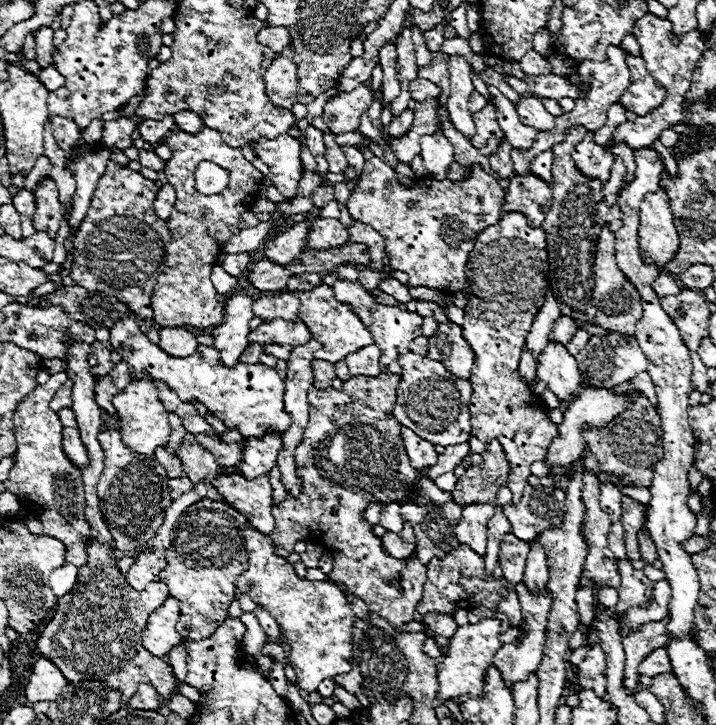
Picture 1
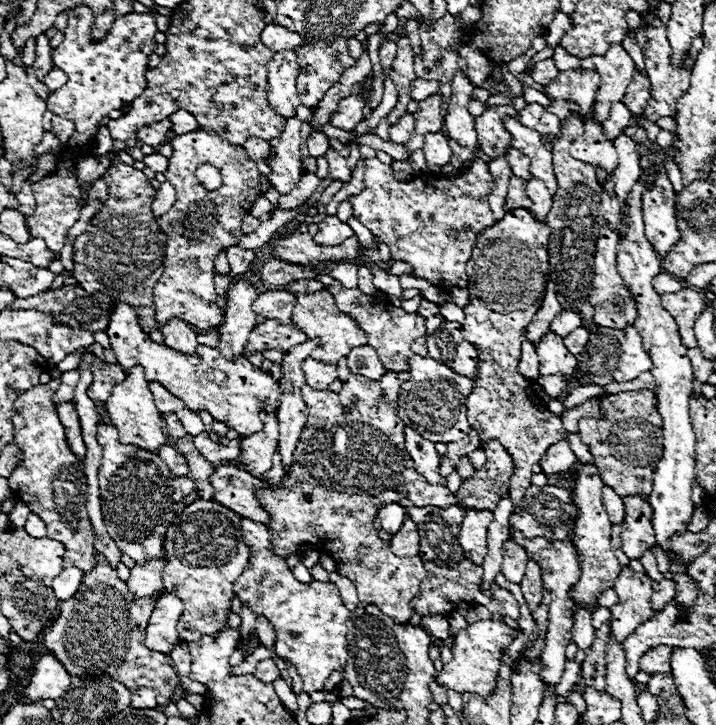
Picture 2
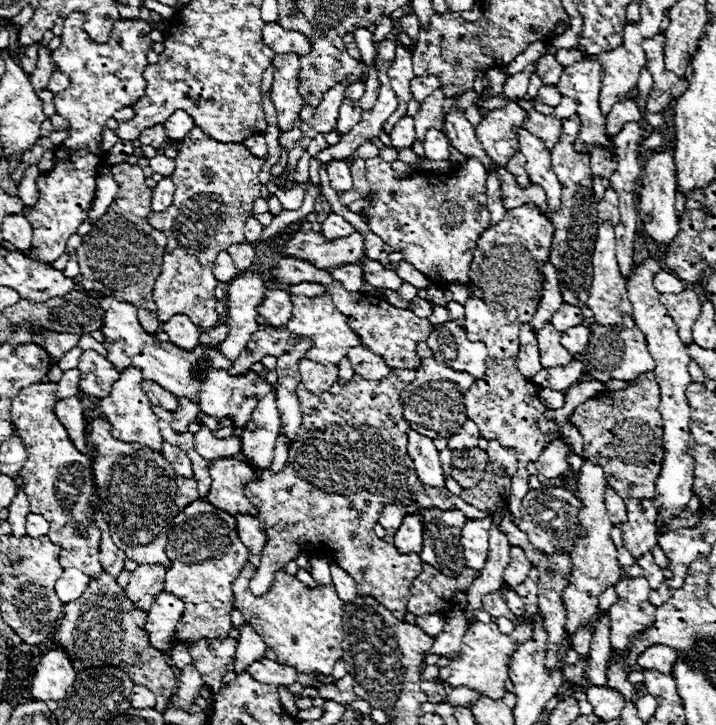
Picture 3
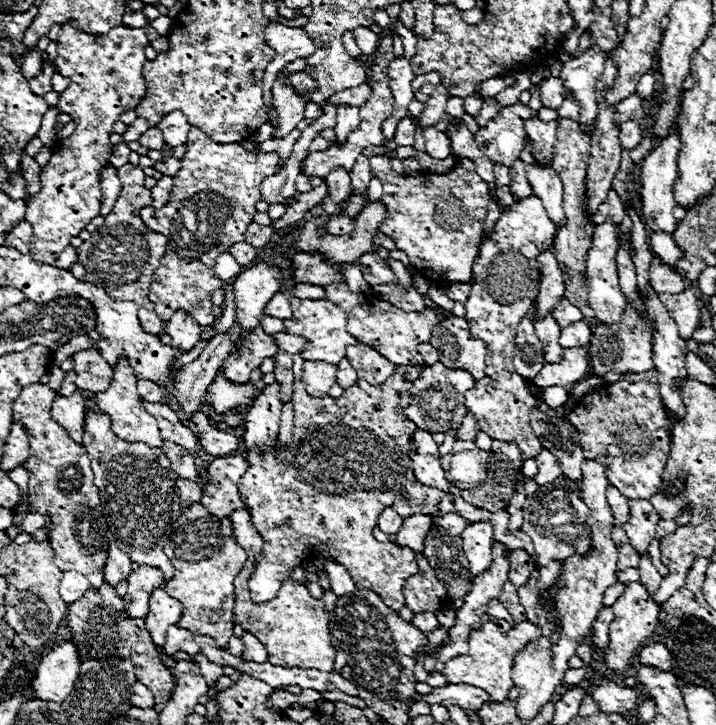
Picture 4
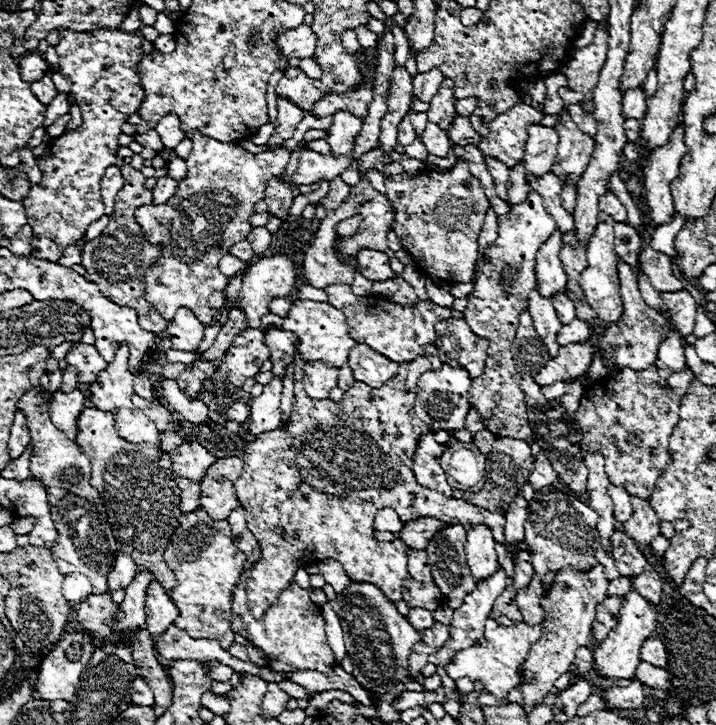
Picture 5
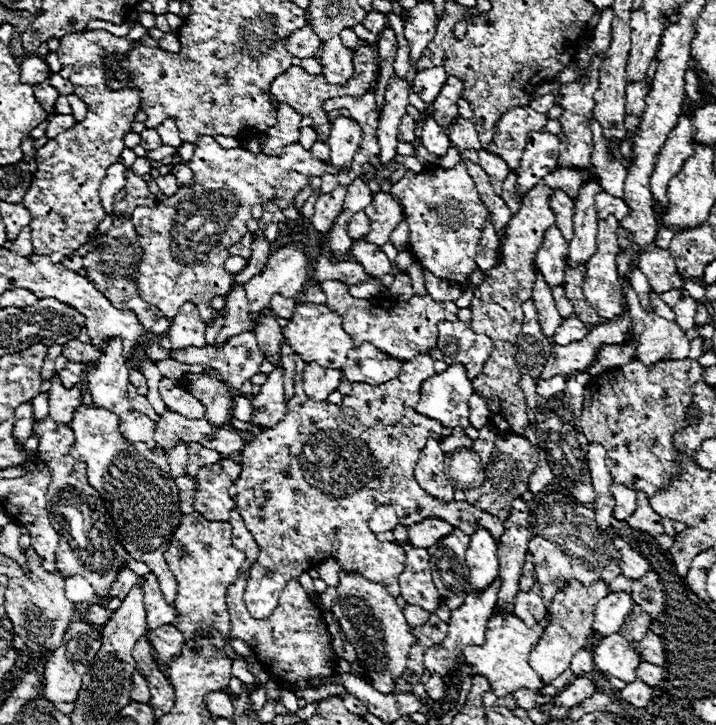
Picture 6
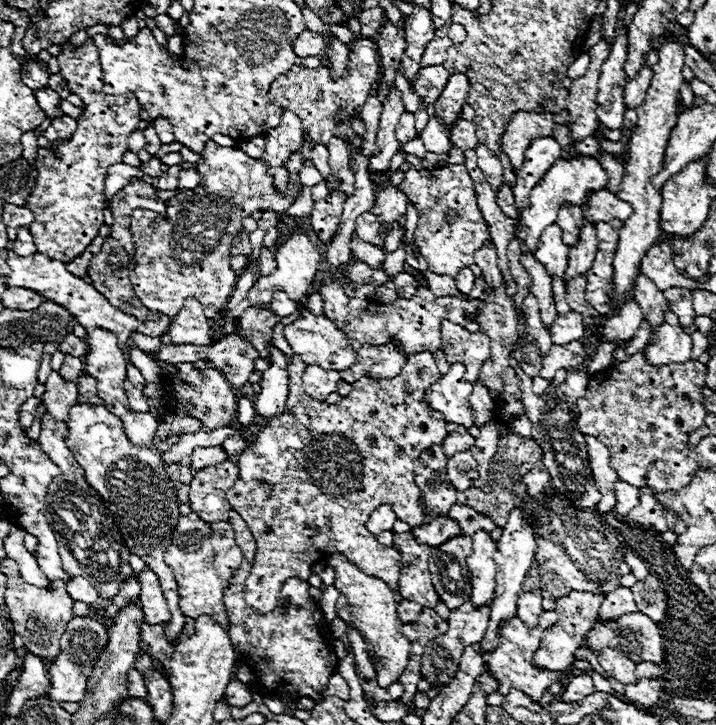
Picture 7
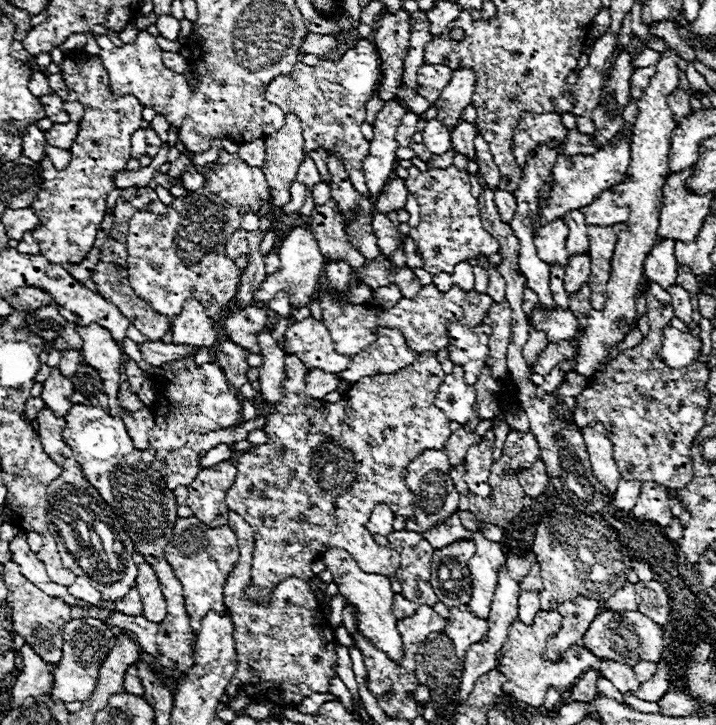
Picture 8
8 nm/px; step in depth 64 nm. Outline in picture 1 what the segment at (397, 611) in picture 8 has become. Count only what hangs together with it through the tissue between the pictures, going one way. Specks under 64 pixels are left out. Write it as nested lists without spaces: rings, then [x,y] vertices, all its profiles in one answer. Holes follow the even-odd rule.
[[[428,612],[428,614],[424,616],[424,622],[426,622],[438,636],[446,636],[446,638],[454,636],[454,632],[456,632],[456,628],[458,628],[458,624],[454,622],[452,616],[448,616],[448,614],[438,614],[438,612]]]

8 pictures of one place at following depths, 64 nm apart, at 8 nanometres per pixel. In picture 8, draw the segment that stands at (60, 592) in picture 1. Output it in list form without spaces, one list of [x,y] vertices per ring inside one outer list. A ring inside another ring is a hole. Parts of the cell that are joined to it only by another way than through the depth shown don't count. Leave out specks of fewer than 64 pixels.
[[[76,578],[72,586],[68,586],[68,592],[74,596],[74,598],[80,598],[92,606],[98,606],[100,604],[100,592],[92,586],[92,582],[88,578]]]

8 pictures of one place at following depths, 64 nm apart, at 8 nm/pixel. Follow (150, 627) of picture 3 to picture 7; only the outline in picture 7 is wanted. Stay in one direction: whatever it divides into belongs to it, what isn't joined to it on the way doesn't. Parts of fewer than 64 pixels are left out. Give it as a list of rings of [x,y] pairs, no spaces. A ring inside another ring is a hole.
[[[146,568],[138,576],[138,580],[140,580],[140,586],[142,586],[140,602],[142,602],[142,608],[144,608],[146,622],[148,624],[166,624],[170,620],[170,610],[168,610],[166,600],[162,596],[160,582],[158,582],[156,574],[150,568]]]

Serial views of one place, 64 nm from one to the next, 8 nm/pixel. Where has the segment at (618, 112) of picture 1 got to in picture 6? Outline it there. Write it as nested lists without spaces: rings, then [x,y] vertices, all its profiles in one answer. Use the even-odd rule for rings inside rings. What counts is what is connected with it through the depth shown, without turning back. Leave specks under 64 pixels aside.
[[[638,82],[638,84],[628,84],[626,86],[626,114],[634,114],[634,116],[642,116],[642,110],[646,106],[644,98],[648,94],[648,86],[646,82]]]

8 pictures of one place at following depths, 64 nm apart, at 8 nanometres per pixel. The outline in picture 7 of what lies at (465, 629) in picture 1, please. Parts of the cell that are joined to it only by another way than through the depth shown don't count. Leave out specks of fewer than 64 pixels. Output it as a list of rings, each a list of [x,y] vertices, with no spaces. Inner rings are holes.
[[[546,610],[540,620],[538,620],[538,626],[536,628],[526,628],[522,624],[522,620],[518,620],[516,616],[510,618],[510,620],[502,620],[500,622],[500,628],[498,628],[498,638],[500,638],[500,644],[496,650],[492,652],[482,652],[482,658],[484,662],[488,664],[488,672],[498,680],[498,692],[500,694],[508,694],[512,688],[524,692],[526,696],[530,696],[534,702],[540,700],[542,692],[550,686],[550,682],[558,680],[562,674],[554,674],[554,672],[542,672],[538,668],[532,666],[532,654],[538,650],[538,644],[542,640],[542,634],[546,628],[550,628],[554,622],[558,620],[558,614],[552,612],[552,610]]]

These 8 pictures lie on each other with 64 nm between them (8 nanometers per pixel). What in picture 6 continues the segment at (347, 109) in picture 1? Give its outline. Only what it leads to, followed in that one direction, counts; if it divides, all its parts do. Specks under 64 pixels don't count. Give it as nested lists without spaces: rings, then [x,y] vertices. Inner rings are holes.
[[[338,116],[332,122],[332,130],[328,136],[328,144],[330,144],[330,162],[336,168],[348,170],[352,156],[358,152],[362,140],[362,128],[356,120],[346,118],[346,116]]]

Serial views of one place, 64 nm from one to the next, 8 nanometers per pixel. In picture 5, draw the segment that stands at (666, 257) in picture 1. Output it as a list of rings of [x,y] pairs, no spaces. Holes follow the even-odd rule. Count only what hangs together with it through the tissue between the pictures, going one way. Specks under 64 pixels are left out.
[[[680,124],[664,146],[652,150],[644,164],[644,188],[648,220],[652,226],[664,226],[672,222],[674,200],[670,194],[670,182],[676,180],[680,160],[688,152],[684,144],[684,126]]]

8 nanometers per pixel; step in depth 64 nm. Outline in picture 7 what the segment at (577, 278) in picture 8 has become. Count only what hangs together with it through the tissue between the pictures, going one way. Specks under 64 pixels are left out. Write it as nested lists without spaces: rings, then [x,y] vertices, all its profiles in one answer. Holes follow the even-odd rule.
[[[584,220],[578,242],[574,246],[570,246],[568,268],[566,268],[564,280],[588,272],[588,268],[596,256],[596,244],[598,244],[598,240],[596,240],[596,232],[594,232],[594,222]]]

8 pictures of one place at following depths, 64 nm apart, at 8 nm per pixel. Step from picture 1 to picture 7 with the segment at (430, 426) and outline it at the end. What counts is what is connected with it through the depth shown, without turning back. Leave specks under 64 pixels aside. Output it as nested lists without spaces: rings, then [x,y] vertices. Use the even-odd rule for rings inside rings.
[[[452,364],[450,370],[428,388],[424,400],[432,410],[440,412],[446,422],[470,428],[474,426],[468,402],[472,394],[472,384],[464,380],[464,372],[466,368],[462,364]]]

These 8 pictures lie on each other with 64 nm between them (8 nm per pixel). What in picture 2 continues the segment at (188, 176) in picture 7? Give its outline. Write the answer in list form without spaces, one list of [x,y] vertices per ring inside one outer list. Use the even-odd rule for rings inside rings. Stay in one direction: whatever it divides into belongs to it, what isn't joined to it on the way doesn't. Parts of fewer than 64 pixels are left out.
[[[146,154],[142,158],[142,162],[152,170],[152,172],[164,172],[168,168],[168,158],[160,156],[160,154]]]

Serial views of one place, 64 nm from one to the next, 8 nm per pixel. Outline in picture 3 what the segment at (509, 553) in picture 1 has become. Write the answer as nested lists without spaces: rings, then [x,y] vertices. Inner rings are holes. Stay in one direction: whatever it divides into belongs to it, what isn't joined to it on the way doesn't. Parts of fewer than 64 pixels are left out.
[[[510,546],[510,562],[506,566],[506,572],[504,572],[504,580],[510,584],[510,586],[518,586],[526,580],[528,576],[528,570],[530,570],[530,560],[526,558],[524,550],[518,548],[518,546]]]

